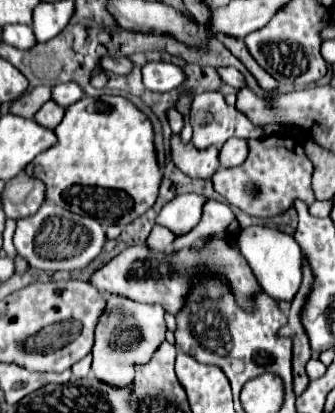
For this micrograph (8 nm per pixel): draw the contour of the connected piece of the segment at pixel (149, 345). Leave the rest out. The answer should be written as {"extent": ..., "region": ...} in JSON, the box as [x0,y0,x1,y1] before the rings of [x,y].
{"extent":[91,295,165,385],"region":[[[119,295],[107,299],[107,313],[99,319],[95,329],[93,345],[93,365],[91,371],[97,379],[103,379],[111,385],[125,385],[133,379],[133,365],[147,363],[155,353],[159,343],[165,339],[165,319],[161,305],[145,305],[129,301]]]}

